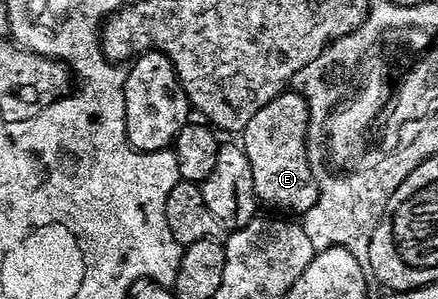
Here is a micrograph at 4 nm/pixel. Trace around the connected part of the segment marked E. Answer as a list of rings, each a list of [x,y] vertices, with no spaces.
[[[293,90],[282,91],[248,120],[242,131],[240,145],[252,167],[253,190],[259,203],[296,214],[306,213],[308,208],[316,204],[319,188],[314,180],[312,161],[308,158],[308,130],[308,104],[305,97]]]

